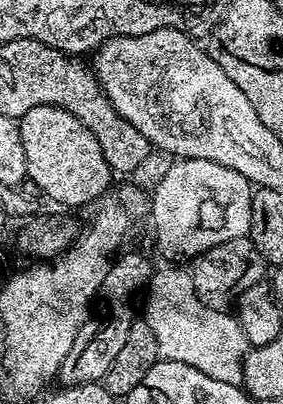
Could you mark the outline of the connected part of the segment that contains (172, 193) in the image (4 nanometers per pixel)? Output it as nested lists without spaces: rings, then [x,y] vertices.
[[[178,159],[177,161],[171,162],[174,163],[171,165],[170,168],[167,169],[166,172],[163,173],[162,176],[158,179],[158,184],[154,187],[154,195],[152,191],[152,198],[149,200],[148,203],[148,215],[149,218],[152,220],[154,218],[154,227],[158,230],[158,247],[160,250],[163,251],[166,255],[175,255],[176,258],[182,259],[187,255],[187,257],[193,257],[195,255],[199,255],[200,253],[204,253],[208,249],[212,249],[212,245],[224,245],[224,241],[232,241],[233,239],[244,239],[247,238],[250,234],[250,222],[252,221],[252,209],[250,208],[250,196],[252,194],[252,185],[246,179],[239,179],[235,176],[234,171],[232,169],[224,169],[224,165],[220,165],[216,161],[200,161],[199,159]]]

